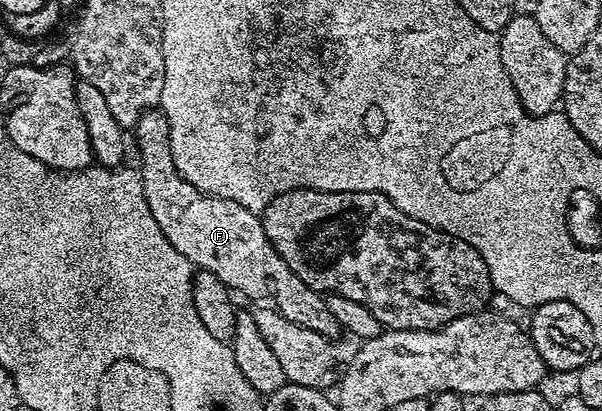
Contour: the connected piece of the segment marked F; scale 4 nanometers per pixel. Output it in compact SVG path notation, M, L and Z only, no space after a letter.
M153 109L145 113L136 122L134 134L136 134L136 147L140 150L138 170L142 189L146 193L146 205L150 205L154 221L158 221L158 229L166 233L166 241L170 241L170 245L174 245L174 249L178 249L178 253L182 253L182 257L186 257L186 261L190 261L193 268L214 273L214 277L218 277L218 281L222 281L222 285L226 285L229 292L241 291L248 299L260 299L256 301L271 305L282 317L286 317L286 321L294 321L294 325L302 325L302 329L314 329L314 333L322 333L329 337L335 336L334 333L341 330L338 321L326 309L324 295L310 289L310 285L306 285L302 277L293 273L290 265L286 265L286 261L278 257L274 245L270 245L266 237L264 224L257 212L238 205L238 201L226 201L222 197L202 193L194 189L190 181L181 177L174 165L168 122L163 111Z

